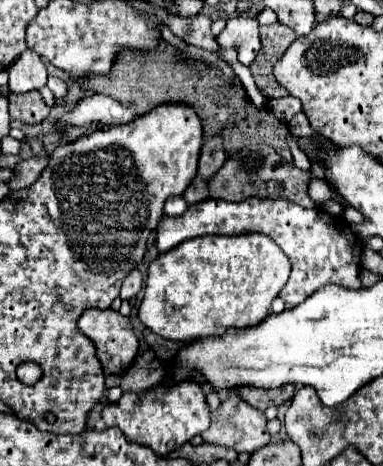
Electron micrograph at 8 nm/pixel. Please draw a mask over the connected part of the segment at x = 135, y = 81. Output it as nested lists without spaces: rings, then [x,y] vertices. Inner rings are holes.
[[[163,41],[155,51],[143,51],[143,53],[125,51],[115,61],[109,75],[103,75],[103,77],[89,75],[85,81],[85,87],[89,87],[95,93],[111,95],[123,105],[133,105],[137,117],[145,115],[149,109],[157,105],[183,103],[199,115],[203,123],[203,131],[205,131],[203,141],[207,141],[213,135],[219,135],[227,155],[241,151],[249,143],[265,143],[265,145],[273,145],[275,151],[285,161],[293,161],[293,155],[287,147],[289,127],[283,121],[279,121],[271,113],[271,109],[259,111],[253,107],[253,103],[247,103],[245,99],[247,95],[243,87],[225,89],[225,83],[231,79],[233,79],[233,69],[229,67],[229,63],[219,59],[213,51],[189,45],[187,51],[177,53],[173,45]],[[187,57],[195,59],[195,63],[191,65],[191,61],[189,63],[181,61]]]

